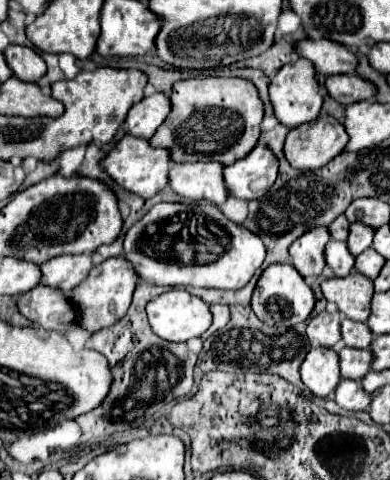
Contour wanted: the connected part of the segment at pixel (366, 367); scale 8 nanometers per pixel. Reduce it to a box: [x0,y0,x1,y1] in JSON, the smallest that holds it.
[339,347,373,379]

